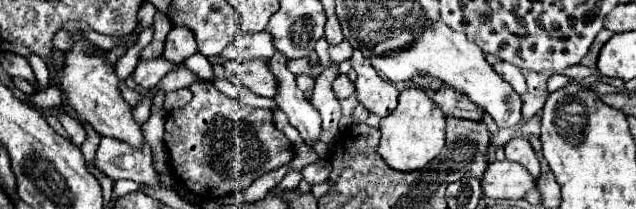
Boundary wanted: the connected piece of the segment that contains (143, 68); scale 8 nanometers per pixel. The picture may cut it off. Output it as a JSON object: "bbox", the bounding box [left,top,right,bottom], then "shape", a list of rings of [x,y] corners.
{"bbox":[132,57,176,89],"shape":[[[160,57],[160,59],[150,59],[150,61],[140,61],[140,63],[136,65],[134,73],[132,73],[132,79],[134,79],[136,85],[140,85],[140,87],[144,87],[144,89],[152,89],[152,87],[156,87],[156,85],[160,83],[160,79],[162,79],[168,71],[172,71],[172,69],[176,69],[176,65],[170,63],[170,61],[166,61],[164,57]]]}

